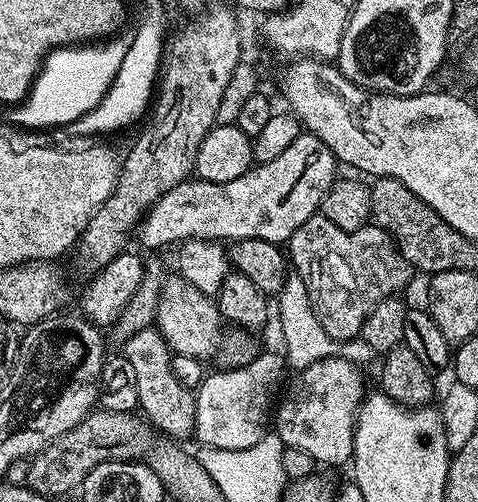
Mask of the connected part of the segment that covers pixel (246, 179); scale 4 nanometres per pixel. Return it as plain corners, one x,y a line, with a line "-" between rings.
300,133
280,157
267,163
251,166
236,181
213,183
197,177
184,180
176,189
168,189
156,205
146,211
146,216
136,228
136,236
146,247
166,247
169,243
181,244
187,239
213,239
215,241
233,241
235,239
259,239
279,245
285,244
313,215
319,214
328,189
336,181
334,175
336,160
334,154
320,141
320,137
309,133

